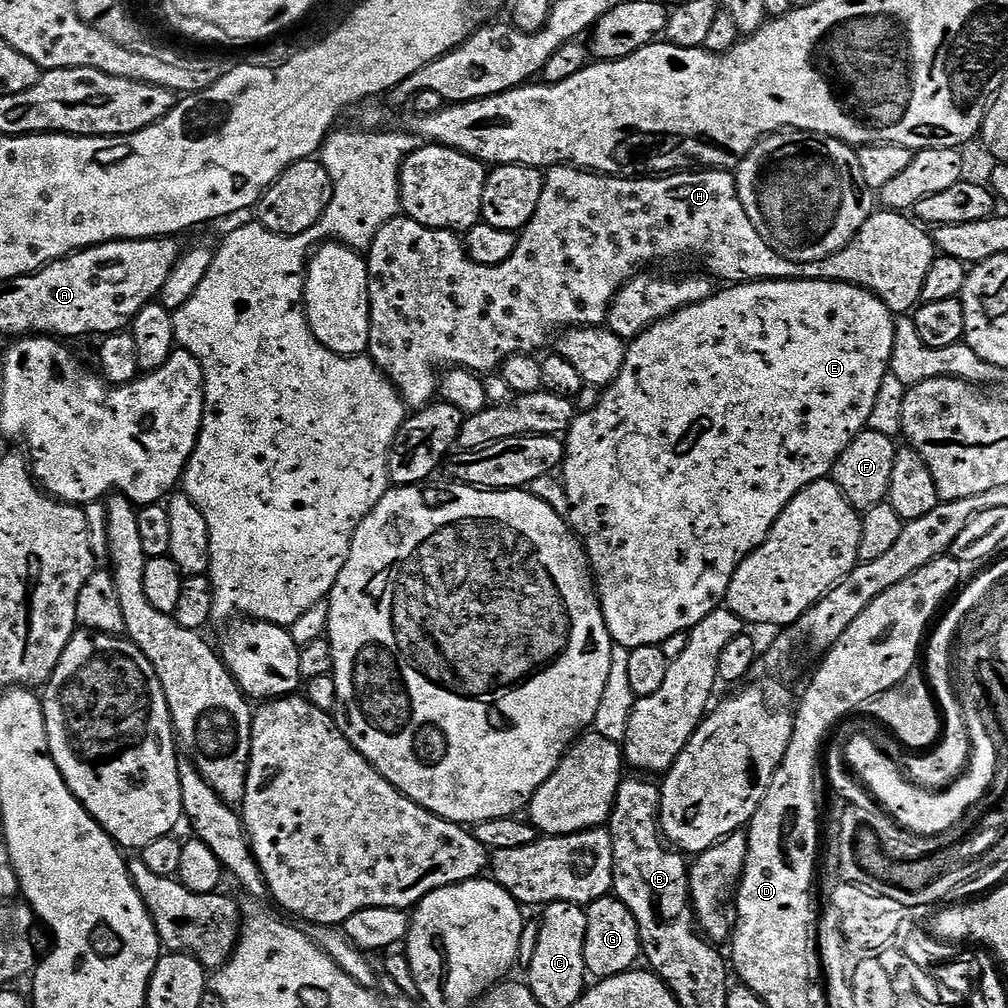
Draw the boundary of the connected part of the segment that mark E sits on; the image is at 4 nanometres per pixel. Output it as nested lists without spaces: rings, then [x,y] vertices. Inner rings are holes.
[[[754,280],[721,288],[724,288],[721,292],[720,289],[713,291],[710,298],[685,308],[679,308],[672,316],[666,317],[665,320],[659,320],[657,324],[650,326],[642,335],[635,336],[627,345],[625,364],[618,374],[618,378],[613,384],[609,384],[607,388],[603,389],[600,401],[593,409],[581,411],[577,415],[566,433],[564,463],[562,465],[562,479],[568,499],[566,519],[572,531],[580,537],[580,543],[584,545],[584,552],[588,556],[588,563],[596,585],[596,595],[600,597],[600,609],[604,615],[608,633],[612,635],[613,641],[621,648],[631,650],[642,647],[644,644],[663,645],[664,641],[672,636],[687,633],[698,622],[702,622],[702,618],[706,618],[706,614],[710,614],[718,607],[721,601],[727,597],[728,587],[738,570],[738,566],[753,550],[762,546],[762,542],[770,534],[774,522],[778,522],[782,510],[786,510],[788,503],[803,488],[825,479],[831,473],[832,467],[836,465],[836,460],[842,454],[842,450],[846,450],[846,446],[850,446],[850,442],[854,442],[854,438],[858,438],[858,434],[869,427],[868,419],[876,412],[876,403],[880,400],[880,391],[884,388],[884,379],[887,381],[890,376],[897,317],[875,294],[858,287],[857,284],[843,284],[837,280]]]

